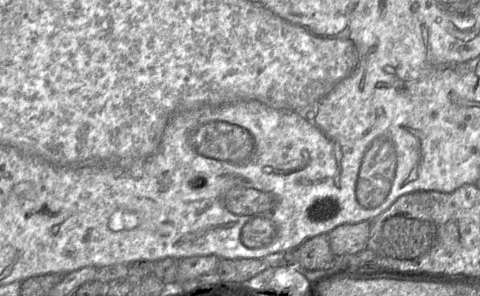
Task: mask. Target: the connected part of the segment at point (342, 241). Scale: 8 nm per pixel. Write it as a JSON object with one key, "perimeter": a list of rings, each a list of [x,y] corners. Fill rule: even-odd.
{"perimeter":[[[370,222],[343,224],[327,235],[331,250],[336,257],[354,254],[367,249]]]}

